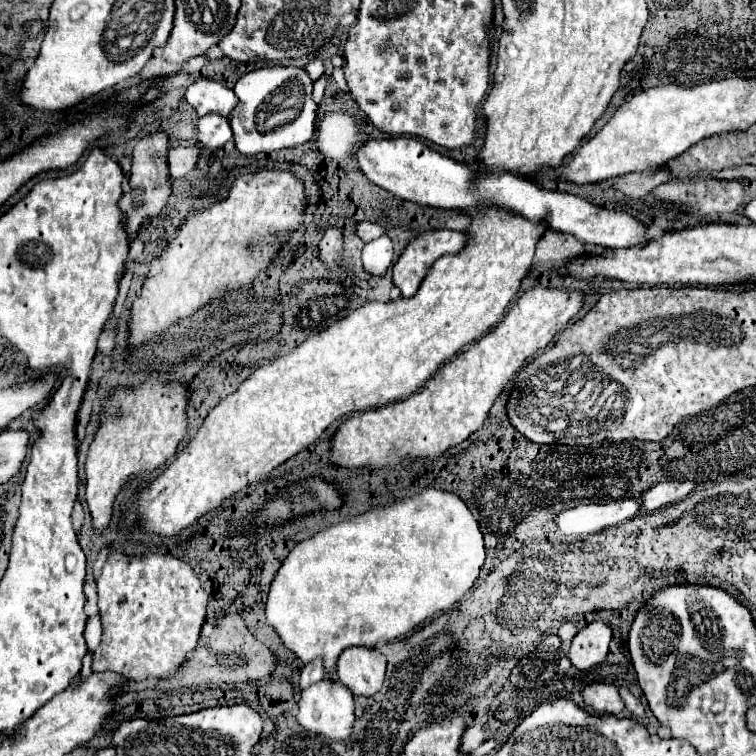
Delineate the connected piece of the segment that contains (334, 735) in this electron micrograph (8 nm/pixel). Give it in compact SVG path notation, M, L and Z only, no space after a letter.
M338 680L336 682L318 682L312 684L310 688L306 688L300 696L298 702L298 722L300 726L304 726L304 730L310 730L314 734L324 736L326 740L334 740L334 742L344 742L346 738L350 738L352 730L354 730L354 696L352 692L342 686Z

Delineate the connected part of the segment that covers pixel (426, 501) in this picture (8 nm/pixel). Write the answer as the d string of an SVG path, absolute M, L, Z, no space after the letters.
M424 488L408 498L396 500L392 506L382 506L382 508L370 508L358 516L350 516L338 524L332 524L320 532L316 532L314 536L310 536L308 540L298 542L290 554L286 556L286 560L282 562L280 570L276 572L272 584L270 584L270 592L268 592L268 602L266 602L266 620L268 624L278 632L278 636L282 638L282 642L286 644L288 650L292 650L304 664L322 658L324 662L324 670L326 670L326 680L332 680L332 672L336 670L336 662L338 656L342 654L342 650L346 650L348 646L366 646L372 648L378 642L388 642L394 638L400 638L404 634L408 634L410 630L414 630L416 626L420 626L424 620L430 620L434 616L438 616L440 612L448 610L450 606L454 606L476 582L480 568L484 564L486 558L486 548L484 548L484 538L482 532L478 528L478 522L474 520L472 512L468 510L468 506L452 492L444 492L444 490L436 490L436 488Z

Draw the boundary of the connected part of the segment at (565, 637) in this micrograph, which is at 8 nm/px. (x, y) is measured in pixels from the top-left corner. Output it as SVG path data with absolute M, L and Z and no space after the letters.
M564 622L560 628L558 628L558 636L560 636L560 640L562 640L562 646L564 646L564 650L570 646L570 642L572 642L572 638L578 634L578 628L574 626L574 622Z

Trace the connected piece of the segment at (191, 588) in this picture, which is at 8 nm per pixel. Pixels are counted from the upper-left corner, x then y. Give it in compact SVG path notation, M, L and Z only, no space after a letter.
M112 552L102 568L98 578L98 608L102 620L102 642L92 652L94 672L116 672L128 680L146 680L146 678L172 678L184 666L188 654L196 648L200 630L206 620L206 602L208 594L200 586L194 570L172 556L148 554L144 558L128 558L118 552Z

